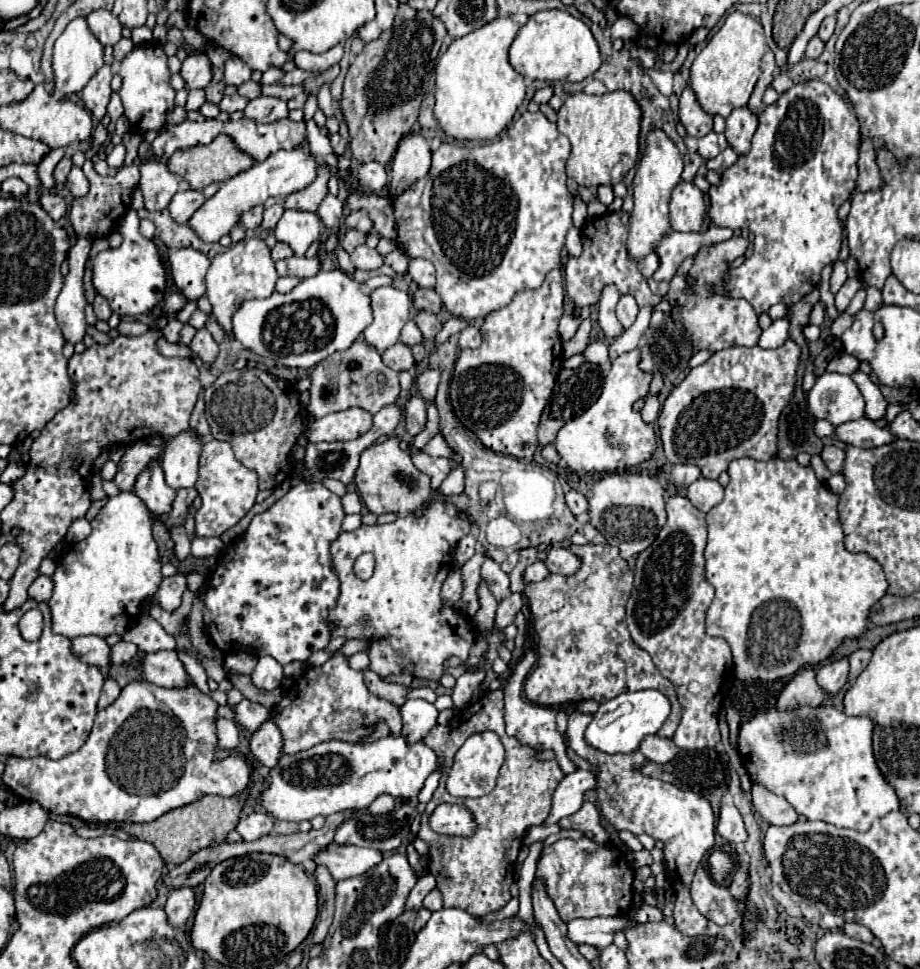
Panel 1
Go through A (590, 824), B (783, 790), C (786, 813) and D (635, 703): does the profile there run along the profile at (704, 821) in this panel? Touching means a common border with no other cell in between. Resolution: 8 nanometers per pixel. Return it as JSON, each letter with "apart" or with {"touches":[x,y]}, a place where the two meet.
{"A":{"touches":[600,812]},"B":"apart","C":"apart","D":{"touches":[601,751]}}

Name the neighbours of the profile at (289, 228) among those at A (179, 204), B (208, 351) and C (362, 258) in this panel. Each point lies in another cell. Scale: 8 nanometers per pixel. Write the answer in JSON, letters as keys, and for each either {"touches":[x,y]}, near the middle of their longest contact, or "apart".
{"A":"apart","B":"apart","C":"apart"}

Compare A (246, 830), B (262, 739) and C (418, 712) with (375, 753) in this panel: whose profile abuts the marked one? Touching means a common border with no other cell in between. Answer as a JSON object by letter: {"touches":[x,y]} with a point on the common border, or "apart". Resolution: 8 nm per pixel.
{"A":{"touches":[268,813]},"B":{"touches":[277,762]},"C":{"touches":[410,741]}}

